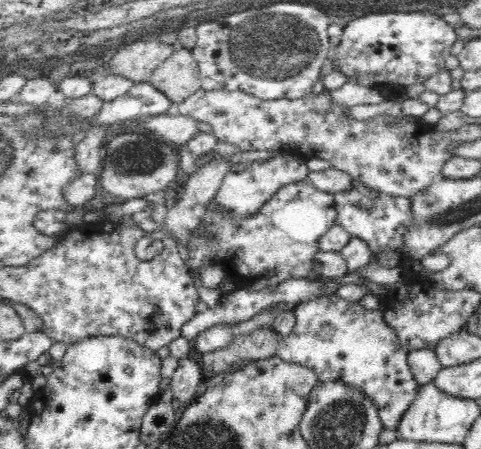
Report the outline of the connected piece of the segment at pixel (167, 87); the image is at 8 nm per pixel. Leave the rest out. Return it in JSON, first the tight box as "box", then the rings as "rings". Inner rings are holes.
{"box":[148,47,201,107],"rings":[[[185,47],[174,50],[172,56],[152,72],[148,81],[165,94],[174,107],[184,102],[201,88],[199,66],[193,51]]]}

